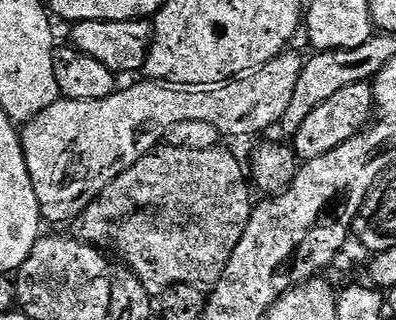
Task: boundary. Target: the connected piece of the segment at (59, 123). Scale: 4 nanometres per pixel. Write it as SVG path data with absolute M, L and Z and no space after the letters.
M284 51L265 63L260 69L233 77L221 83L205 83L198 87L168 85L162 81L142 79L128 89L120 88L105 99L92 101L69 101L60 99L26 122L21 129L23 154L29 167L29 179L33 183L33 191L37 195L39 216L44 222L52 221L59 225L62 221L74 222L93 203L117 175L129 171L133 163L137 163L145 155L154 153L164 144L168 131L177 127L177 123L185 123L193 119L201 119L201 123L209 123L217 127L224 138L251 137L254 133L263 133L266 129L275 129L285 115L289 102L293 100L293 90L297 87L297 78L303 70L304 54Z

